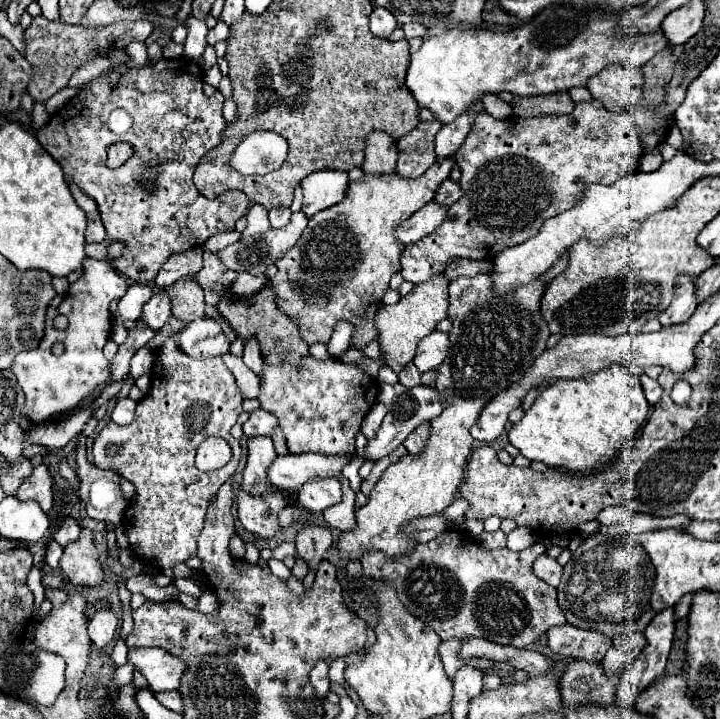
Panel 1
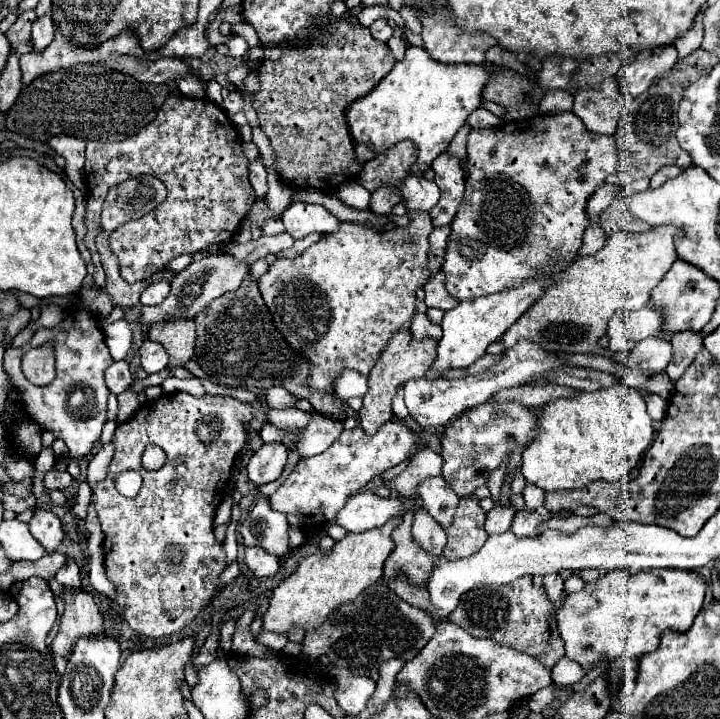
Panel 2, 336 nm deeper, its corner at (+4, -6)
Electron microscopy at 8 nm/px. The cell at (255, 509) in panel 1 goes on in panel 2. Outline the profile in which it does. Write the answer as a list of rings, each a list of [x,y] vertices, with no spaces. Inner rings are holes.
[[[245,547],[245,563],[257,579],[271,577],[279,571],[279,559],[269,555],[261,547]]]

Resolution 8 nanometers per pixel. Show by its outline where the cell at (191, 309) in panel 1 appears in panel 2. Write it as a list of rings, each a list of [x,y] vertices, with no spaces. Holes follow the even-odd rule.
[[[177,319],[155,325],[149,331],[149,339],[165,347],[169,353],[169,367],[185,365],[195,351],[195,323],[191,319]]]

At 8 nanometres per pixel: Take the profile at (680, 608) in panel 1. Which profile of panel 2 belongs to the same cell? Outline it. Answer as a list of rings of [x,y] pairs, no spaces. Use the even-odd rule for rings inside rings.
[[[564,656],[551,670],[551,677],[555,684],[568,686],[580,682],[589,671],[584,670],[579,664]]]

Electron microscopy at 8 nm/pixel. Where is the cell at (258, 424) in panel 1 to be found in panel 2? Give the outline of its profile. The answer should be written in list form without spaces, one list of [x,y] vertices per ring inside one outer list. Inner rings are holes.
[[[263,445],[259,451],[253,453],[253,457],[247,463],[249,481],[255,485],[263,485],[269,481],[275,481],[287,461],[287,449],[283,445]]]

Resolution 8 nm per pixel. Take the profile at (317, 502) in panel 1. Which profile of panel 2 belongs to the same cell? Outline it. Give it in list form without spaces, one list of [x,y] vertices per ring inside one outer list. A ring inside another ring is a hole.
[[[361,491],[347,499],[345,507],[337,513],[335,523],[351,533],[363,533],[375,527],[383,527],[403,509],[405,501],[399,497],[379,497],[373,491]]]

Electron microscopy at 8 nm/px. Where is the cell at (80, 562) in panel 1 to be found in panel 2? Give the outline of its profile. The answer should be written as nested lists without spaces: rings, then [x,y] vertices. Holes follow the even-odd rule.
[[[65,589],[63,601],[65,601],[65,615],[59,633],[51,643],[51,651],[55,655],[67,657],[77,639],[95,637],[103,633],[103,617],[89,593]]]

